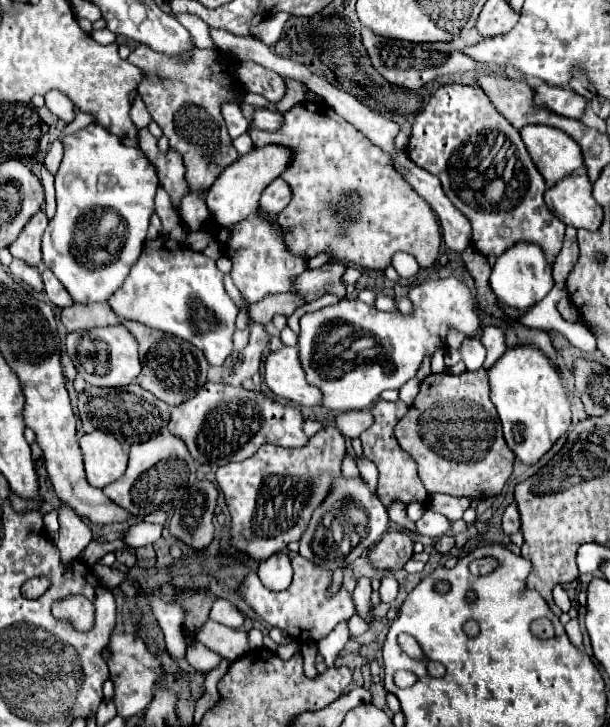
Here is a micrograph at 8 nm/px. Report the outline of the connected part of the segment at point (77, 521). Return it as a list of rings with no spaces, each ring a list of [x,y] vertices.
[[[64,504],[58,510],[58,520],[60,520],[60,540],[56,546],[60,552],[60,562],[62,566],[72,566],[72,562],[92,540],[92,534],[86,522]]]

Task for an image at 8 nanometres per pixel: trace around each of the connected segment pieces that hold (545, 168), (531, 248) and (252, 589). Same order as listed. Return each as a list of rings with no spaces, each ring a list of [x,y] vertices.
[[[524,126],[520,134],[546,186],[554,186],[584,166],[580,146],[562,130],[552,126]]]
[[[518,244],[518,246],[512,246],[510,250],[506,250],[506,254],[502,254],[496,260],[488,282],[490,282],[490,288],[496,294],[496,298],[502,304],[506,304],[510,308],[516,308],[516,310],[528,310],[528,308],[532,308],[554,286],[552,268],[544,260],[542,250],[538,250],[538,246],[534,246],[534,244]]]
[[[296,554],[292,558],[292,568],[294,568],[294,578],[292,578],[292,584],[284,592],[270,592],[262,586],[260,578],[256,574],[248,574],[240,582],[238,594],[268,624],[286,630],[292,636],[292,640],[302,642],[302,644],[304,642],[318,642],[324,636],[328,636],[338,622],[348,620],[354,614],[352,596],[342,588],[336,596],[328,598],[326,588],[330,584],[332,574],[328,570],[314,566],[312,562],[306,562],[306,558],[302,558],[300,554]]]

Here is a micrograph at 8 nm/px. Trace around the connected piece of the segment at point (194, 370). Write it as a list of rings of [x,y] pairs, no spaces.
[[[122,320],[122,324],[130,330],[130,334],[136,338],[136,342],[140,346],[142,372],[136,378],[136,382],[144,390],[152,392],[158,400],[162,400],[170,406],[178,406],[178,404],[190,400],[206,384],[206,374],[208,374],[210,364],[196,346],[192,346],[190,342],[180,340],[172,334],[164,334],[164,338],[162,338],[162,336],[158,336],[160,332],[148,328],[140,322],[134,322],[134,320]]]

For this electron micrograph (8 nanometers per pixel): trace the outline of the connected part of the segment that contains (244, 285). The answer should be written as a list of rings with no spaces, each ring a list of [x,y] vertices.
[[[252,214],[250,218],[242,220],[238,226],[224,230],[224,234],[226,238],[220,238],[220,240],[224,242],[222,246],[224,252],[232,260],[230,276],[248,302],[258,302],[266,294],[292,290],[290,278],[304,270],[304,258],[290,254],[284,246],[282,234],[276,228],[272,228],[264,218],[260,218],[258,214]]]

